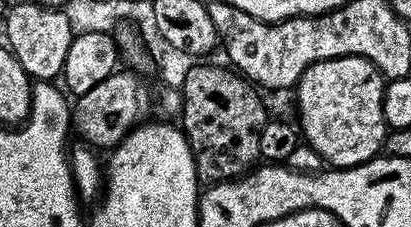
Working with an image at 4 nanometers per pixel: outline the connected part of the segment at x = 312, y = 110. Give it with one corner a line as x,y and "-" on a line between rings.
365,56
319,60
300,75
300,80
294,85
296,108
300,111
298,127
306,144
320,156
325,165
333,168
356,168
381,155
390,131
382,110
385,83
386,78
374,66
374,62
370,62

